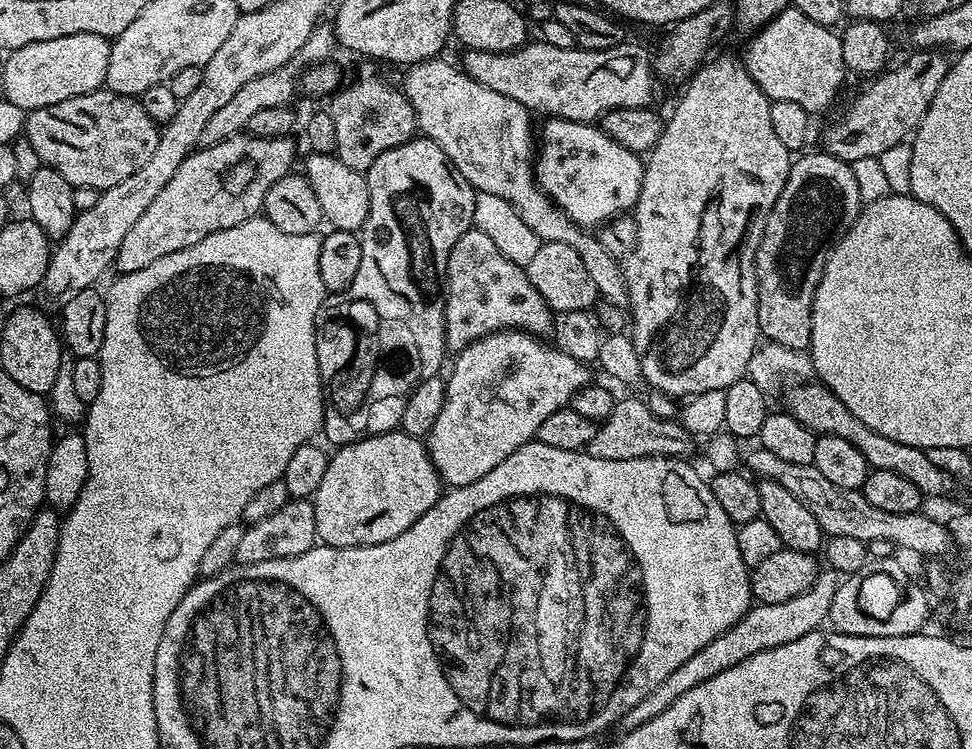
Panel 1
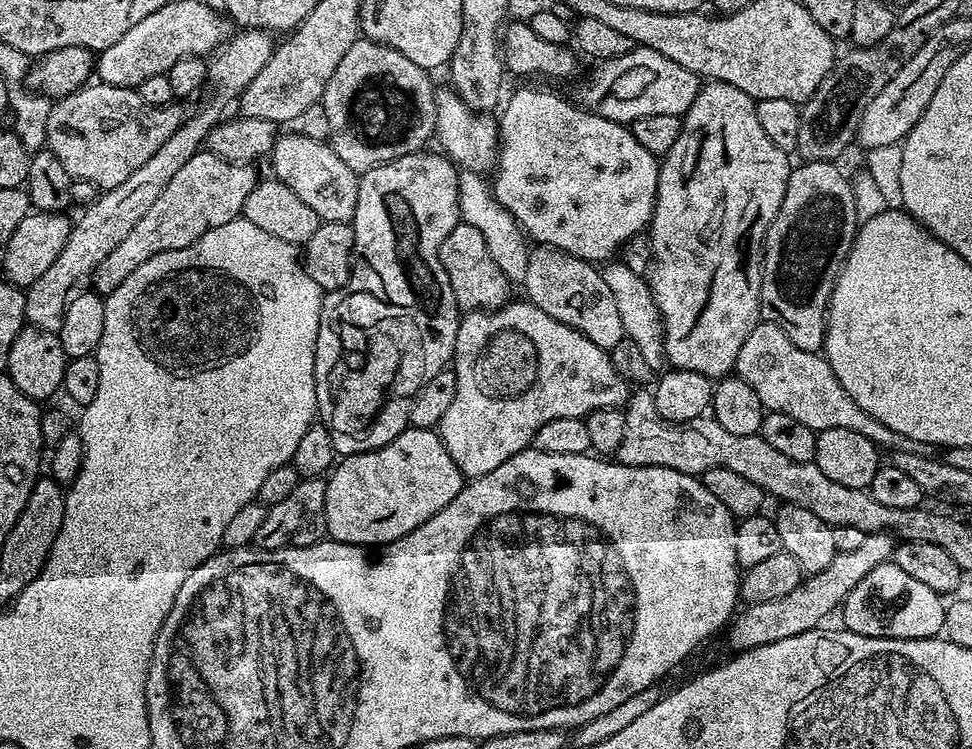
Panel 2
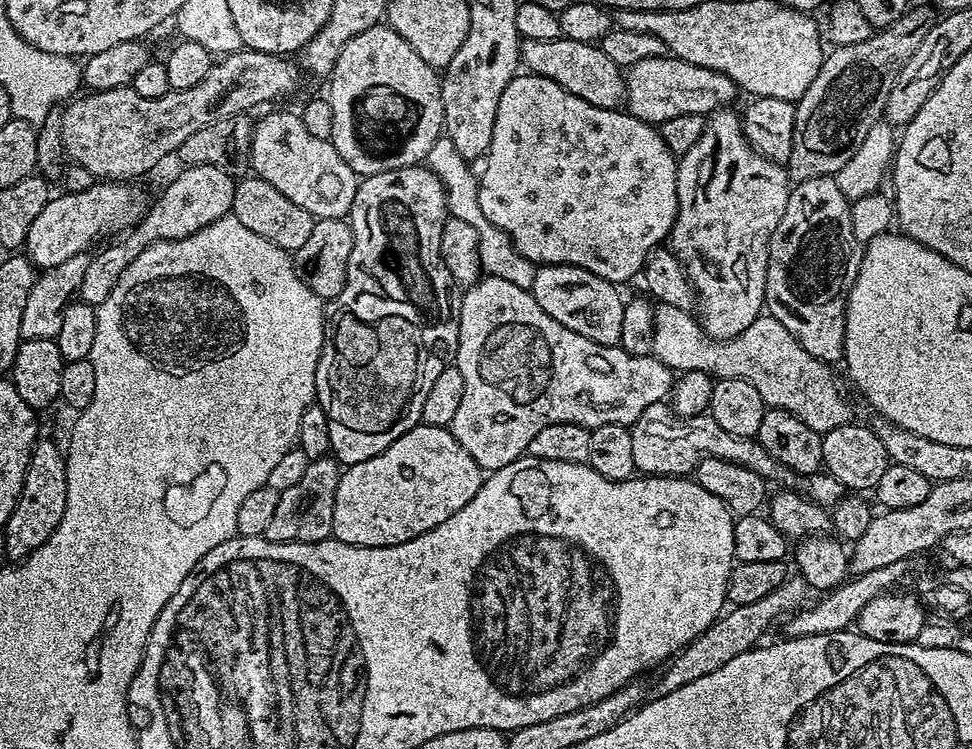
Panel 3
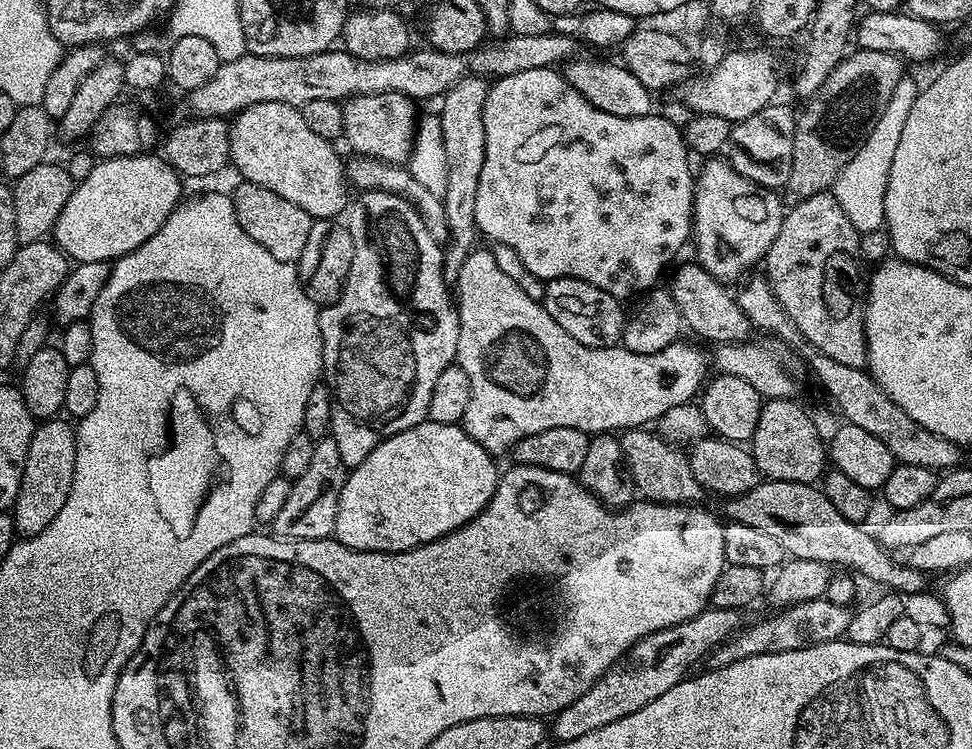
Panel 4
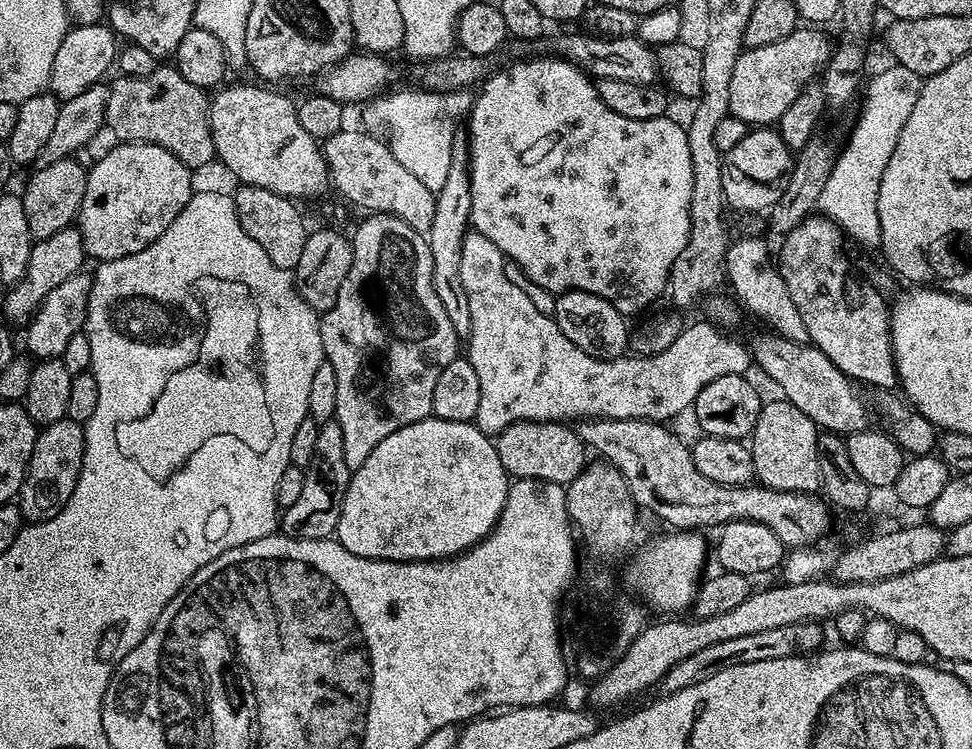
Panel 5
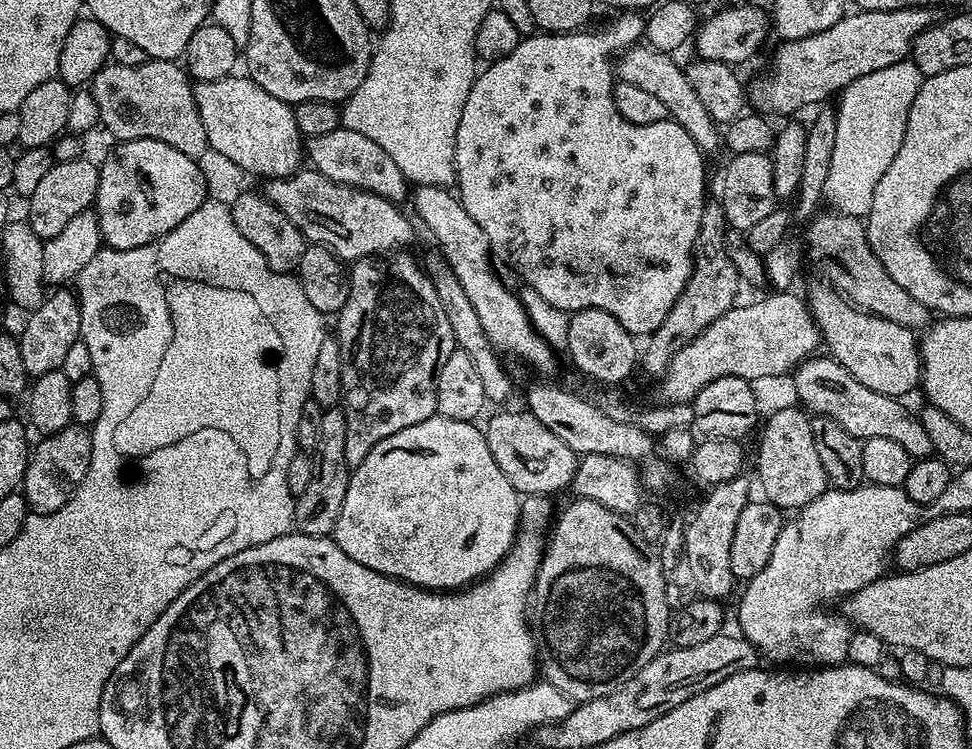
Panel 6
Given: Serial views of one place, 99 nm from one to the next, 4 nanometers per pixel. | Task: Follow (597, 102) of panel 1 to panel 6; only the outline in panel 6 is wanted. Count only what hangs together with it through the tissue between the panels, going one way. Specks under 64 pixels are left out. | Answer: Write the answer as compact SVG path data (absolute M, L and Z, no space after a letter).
M935 7L873 12L852 10L849 16L841 15L834 26L818 34L783 41L772 56L768 73L750 88L751 107L776 117L788 116L811 104L820 106L831 101L828 99L843 92L850 82L874 74L874 70L886 70L886 66L894 66L899 60L909 59L914 38L936 23L936 11Z

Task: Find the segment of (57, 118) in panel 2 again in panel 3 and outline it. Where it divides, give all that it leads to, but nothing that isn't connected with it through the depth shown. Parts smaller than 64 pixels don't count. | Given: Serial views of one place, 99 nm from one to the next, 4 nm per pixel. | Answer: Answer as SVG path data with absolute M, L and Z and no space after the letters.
M241 50L219 57L213 63L210 74L206 74L206 78L198 82L198 86L190 86L190 90L170 91L162 94L162 98L142 98L142 94L138 94L130 86L101 92L89 91L84 94L88 96L81 95L73 99L63 109L64 151L71 163L86 166L86 170L90 170L97 181L132 182L140 178L136 176L144 176L151 168L158 167L171 152L172 155L179 153L182 142L186 142L190 134L198 134L198 130L210 126L215 120L221 120L224 116L243 116L251 113L251 108L256 108L259 104L268 104L279 96L290 95L300 84L300 74L300 64L288 56Z

